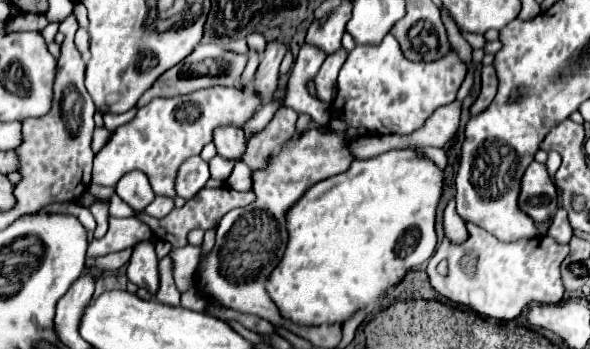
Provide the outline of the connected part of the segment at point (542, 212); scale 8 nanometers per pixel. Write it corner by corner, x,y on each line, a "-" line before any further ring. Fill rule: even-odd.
532,162
522,178
520,200
522,210
538,224
554,218
558,210
558,192
548,176
548,170
540,162

